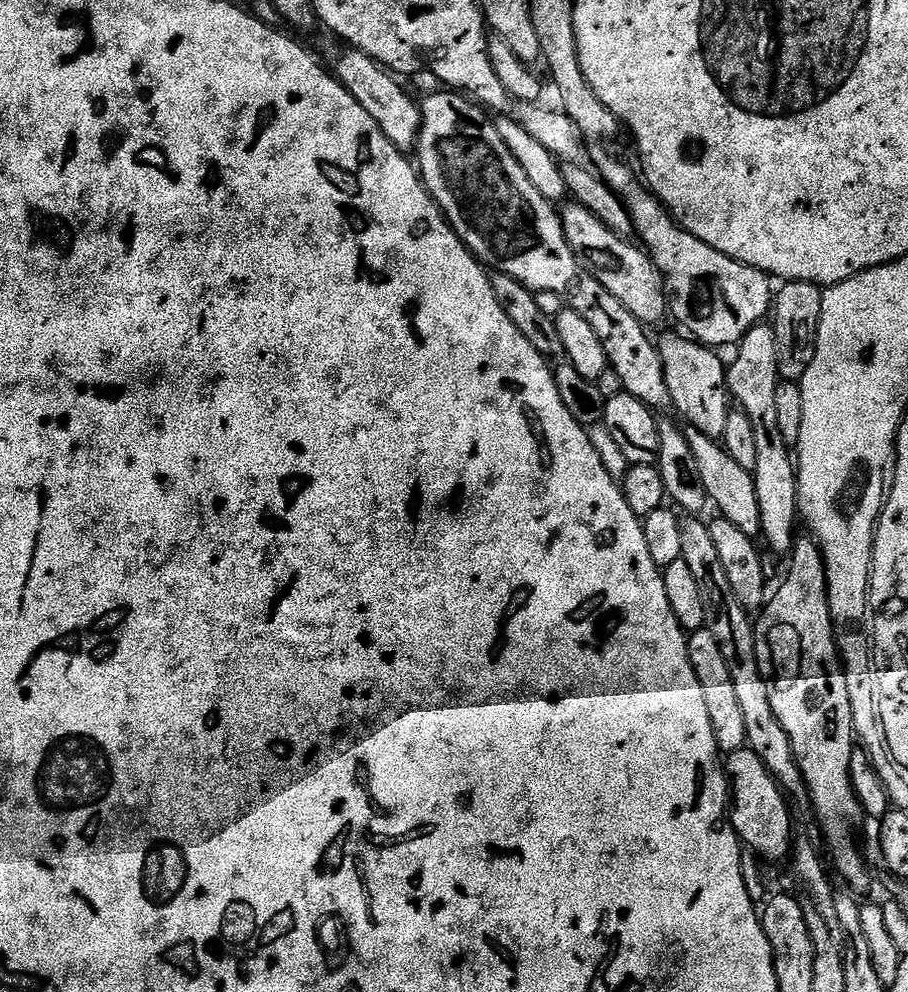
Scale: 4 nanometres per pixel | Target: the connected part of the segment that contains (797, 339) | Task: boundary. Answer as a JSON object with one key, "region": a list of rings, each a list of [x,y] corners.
{"region":[[[789,280],[781,283],[774,292],[774,327],[776,329],[776,349],[778,350],[778,370],[784,382],[798,382],[806,374],[810,362],[814,362],[818,326],[822,316],[821,285]]]}

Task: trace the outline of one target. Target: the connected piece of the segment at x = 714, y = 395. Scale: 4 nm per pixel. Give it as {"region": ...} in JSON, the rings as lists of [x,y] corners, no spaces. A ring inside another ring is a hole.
{"region":[[[679,335],[664,336],[658,340],[660,361],[664,367],[666,386],[670,390],[672,408],[684,415],[683,423],[688,428],[696,428],[711,440],[719,441],[726,430],[726,418],[730,411],[725,361],[720,361],[713,349],[687,335]]]}

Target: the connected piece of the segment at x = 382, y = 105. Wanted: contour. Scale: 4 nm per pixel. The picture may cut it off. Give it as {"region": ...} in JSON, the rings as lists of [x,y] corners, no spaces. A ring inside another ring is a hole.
{"region":[[[340,42],[332,43],[336,44],[328,44],[324,48],[323,63],[334,70],[336,79],[352,95],[354,102],[358,102],[358,106],[362,106],[362,110],[366,110],[366,114],[370,114],[370,118],[378,122],[382,134],[390,138],[392,145],[400,152],[411,153],[420,137],[420,104],[412,101],[413,93],[408,90],[404,92],[400,85],[403,83],[387,68],[381,68],[375,60],[362,54],[362,50]]]}

